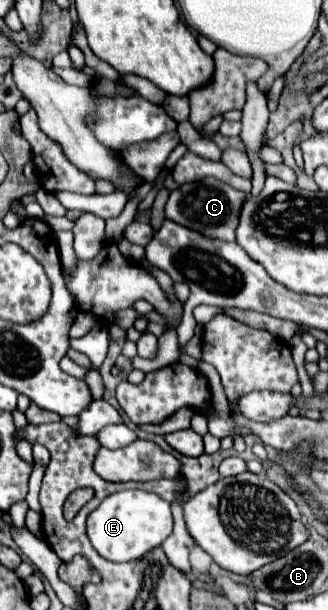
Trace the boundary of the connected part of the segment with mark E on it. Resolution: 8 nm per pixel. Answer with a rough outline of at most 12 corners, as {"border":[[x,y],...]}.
{"border":[[130,489],[88,515],[92,547],[132,561],[172,533],[170,503]]}

